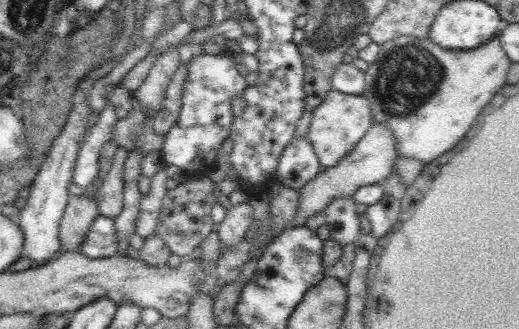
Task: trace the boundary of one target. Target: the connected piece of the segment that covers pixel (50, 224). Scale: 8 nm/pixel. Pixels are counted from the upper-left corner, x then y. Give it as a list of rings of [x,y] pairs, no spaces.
[[[79,87],[73,98],[73,109],[68,117],[68,123],[60,137],[54,141],[46,163],[42,165],[38,176],[30,187],[30,195],[24,208],[18,213],[17,224],[24,233],[24,244],[22,244],[22,257],[30,259],[32,268],[40,267],[54,257],[54,253],[61,249],[59,225],[64,215],[64,208],[68,204],[70,193],[68,186],[73,182],[74,169],[79,156],[80,143],[84,141],[87,122],[92,113],[88,98],[82,96]]]

